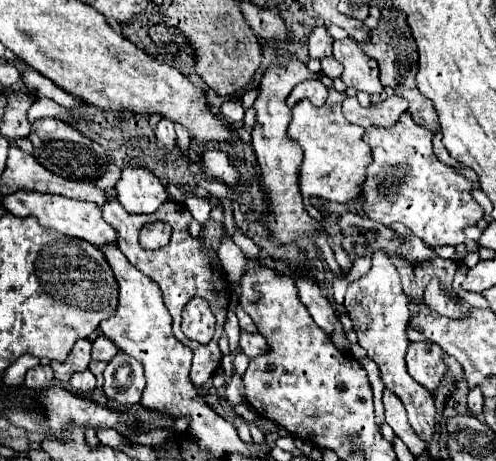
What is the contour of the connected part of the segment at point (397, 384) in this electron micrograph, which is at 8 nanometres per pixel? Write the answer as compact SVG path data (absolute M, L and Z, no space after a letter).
M375 251L371 271L359 281L349 283L343 305L349 319L353 321L353 327L359 337L359 345L367 351L367 357L371 357L379 365L385 389L389 389L403 401L409 415L409 425L425 443L431 443L431 437L435 433L435 415L437 415L433 395L427 389L421 389L421 385L417 385L417 381L409 377L405 367L405 349L409 345L405 329L411 317L407 303L409 299L401 289L399 273L391 263L389 255L383 251Z

